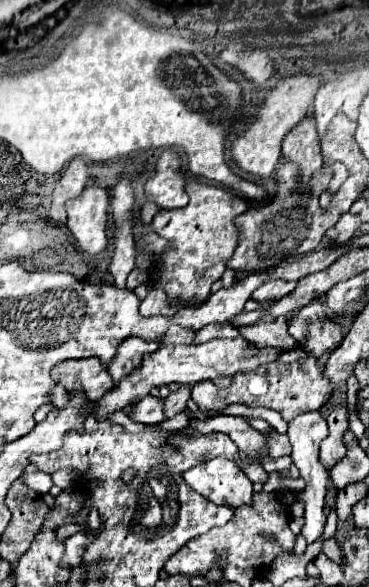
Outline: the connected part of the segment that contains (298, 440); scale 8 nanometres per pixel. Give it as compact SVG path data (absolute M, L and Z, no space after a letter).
M306 412L300 414L298 418L294 418L294 422L290 422L288 428L288 438L292 442L292 460L296 464L296 468L300 470L300 476L306 480L306 488L304 492L300 492L300 500L304 502L304 528L302 528L302 536L308 540L308 544L316 542L322 532L324 532L324 524L326 524L326 512L324 512L324 496L326 496L326 486L328 486L328 470L320 464L318 460L318 448L320 442L326 438L328 434L328 426L326 426L326 418L320 412Z

